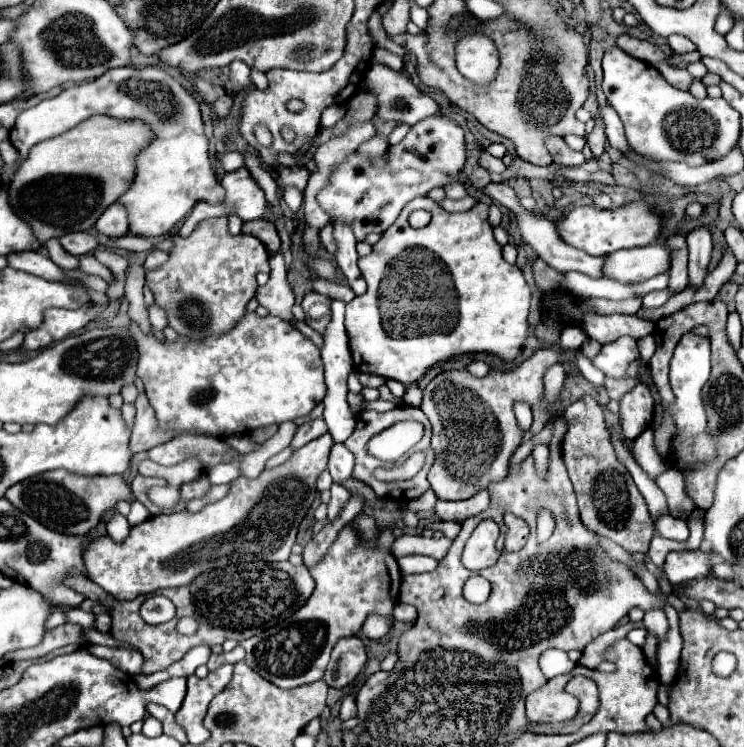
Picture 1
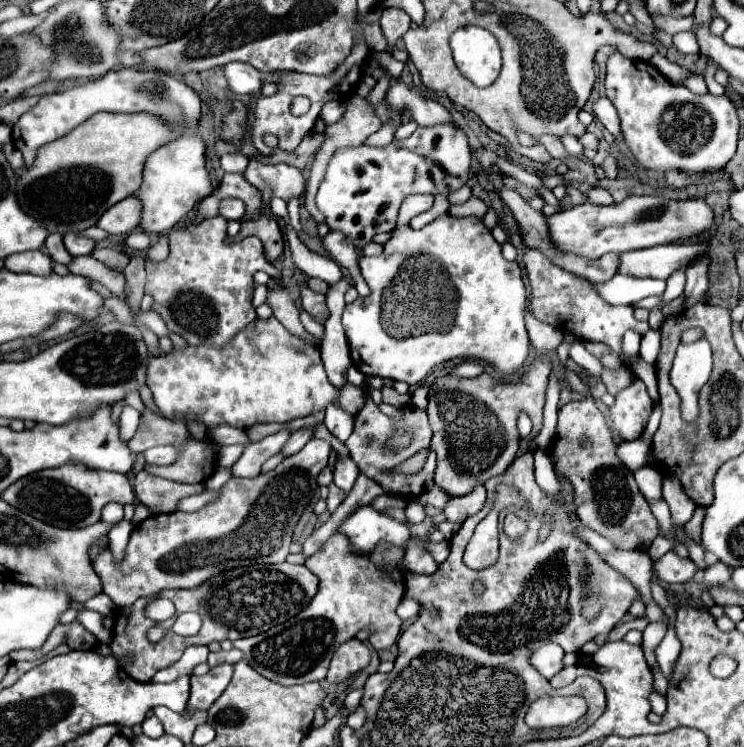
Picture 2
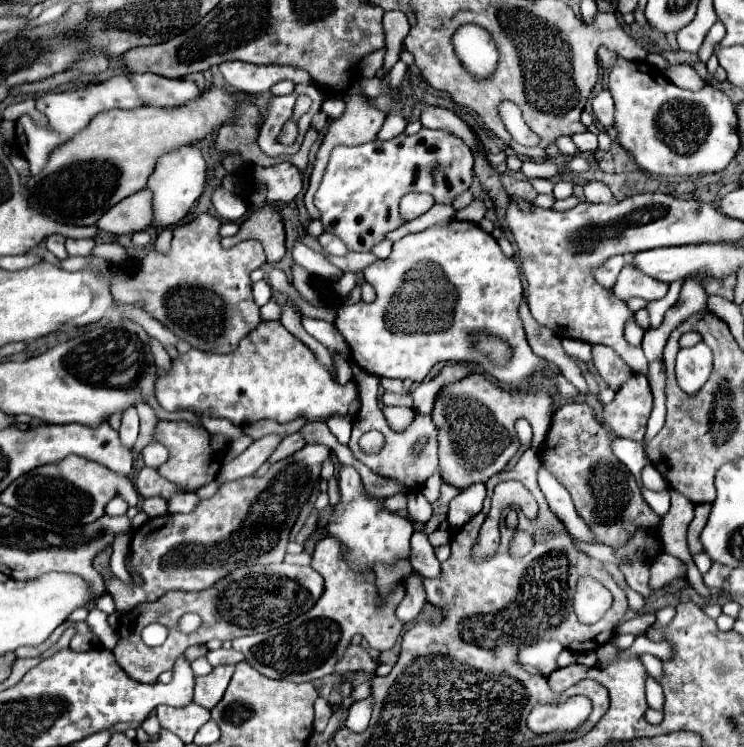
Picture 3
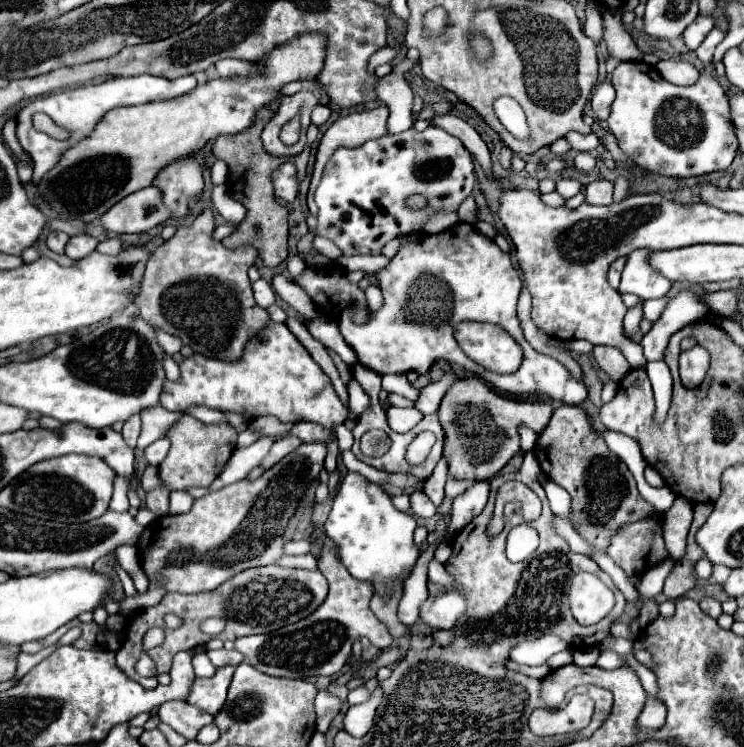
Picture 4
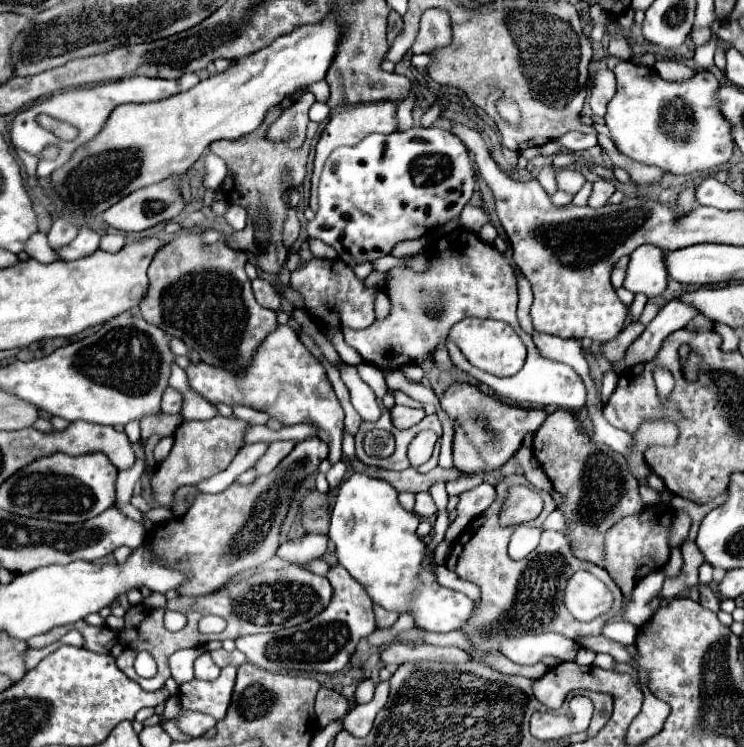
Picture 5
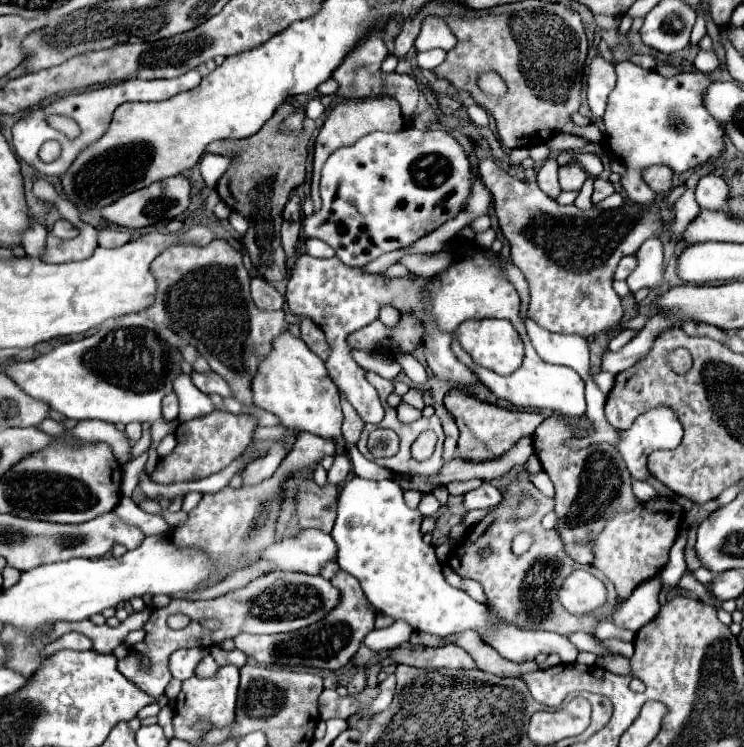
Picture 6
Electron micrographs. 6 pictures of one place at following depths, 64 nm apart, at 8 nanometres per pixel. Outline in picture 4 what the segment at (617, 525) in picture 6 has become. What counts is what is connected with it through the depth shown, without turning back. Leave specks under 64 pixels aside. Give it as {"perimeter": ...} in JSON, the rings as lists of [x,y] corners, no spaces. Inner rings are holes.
{"perimeter":[[[658,514],[624,526],[608,546],[608,556],[628,574],[642,574],[668,556]],[[656,530],[656,536],[654,536]]]}

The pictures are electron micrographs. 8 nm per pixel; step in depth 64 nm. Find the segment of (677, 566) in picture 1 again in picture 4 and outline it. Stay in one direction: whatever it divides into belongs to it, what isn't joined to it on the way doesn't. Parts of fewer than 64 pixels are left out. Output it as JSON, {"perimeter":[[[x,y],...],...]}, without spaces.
{"perimeter":[[[664,558],[660,564],[656,564],[654,568],[650,568],[644,576],[642,576],[642,584],[638,588],[640,596],[642,598],[652,598],[656,594],[662,592],[662,586],[664,586],[664,580],[668,578],[668,574],[672,572],[674,568],[674,560],[672,558]]]}

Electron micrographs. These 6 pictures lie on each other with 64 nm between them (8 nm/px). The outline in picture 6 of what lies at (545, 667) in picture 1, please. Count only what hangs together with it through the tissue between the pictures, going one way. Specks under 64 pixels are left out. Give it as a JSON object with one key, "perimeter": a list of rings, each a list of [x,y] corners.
{"perimeter":[[[354,476],[342,486],[340,496],[338,496],[336,522],[332,528],[332,538],[338,546],[338,564],[344,572],[358,578],[366,598],[376,610],[392,616],[394,620],[406,620],[418,632],[430,632],[436,636],[448,636],[448,634],[462,632],[462,630],[478,630],[492,648],[496,648],[504,658],[512,662],[536,660],[538,654],[558,654],[564,664],[576,662],[578,648],[566,636],[556,634],[556,632],[520,630],[514,624],[496,622],[488,614],[486,604],[480,604],[472,600],[466,592],[446,584],[442,576],[442,566],[438,564],[438,558],[434,554],[434,546],[428,546],[422,540],[420,524],[422,524],[422,514],[418,510],[410,510],[404,504],[402,490],[396,484],[396,480],[378,482],[378,480],[366,480],[366,478]]]}

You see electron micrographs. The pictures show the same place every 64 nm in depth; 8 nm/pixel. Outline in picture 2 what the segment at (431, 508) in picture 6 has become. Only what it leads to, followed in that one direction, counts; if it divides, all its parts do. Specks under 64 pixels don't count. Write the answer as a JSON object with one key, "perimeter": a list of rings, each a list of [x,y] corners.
{"perimeter":[[[416,498],[406,506],[406,522],[408,524],[418,524],[424,520],[424,506],[416,502]]]}

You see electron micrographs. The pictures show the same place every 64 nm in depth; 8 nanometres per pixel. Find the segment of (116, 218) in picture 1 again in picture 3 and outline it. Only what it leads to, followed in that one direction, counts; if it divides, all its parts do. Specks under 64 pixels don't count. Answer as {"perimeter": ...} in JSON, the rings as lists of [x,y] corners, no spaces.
{"perimeter":[[[142,190],[110,208],[100,220],[98,228],[110,234],[134,234],[148,228],[152,222],[150,192]]]}

